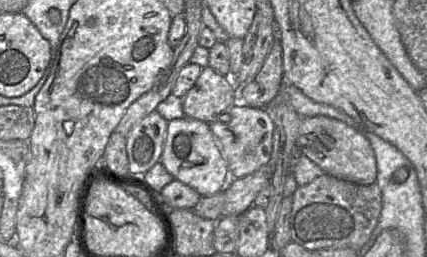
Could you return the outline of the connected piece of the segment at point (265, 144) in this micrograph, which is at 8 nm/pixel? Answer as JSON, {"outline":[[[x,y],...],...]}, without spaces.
{"outline":[[[235,102],[217,120],[209,123],[209,126],[228,164],[230,179],[249,175],[269,163],[275,124],[266,109]]]}

